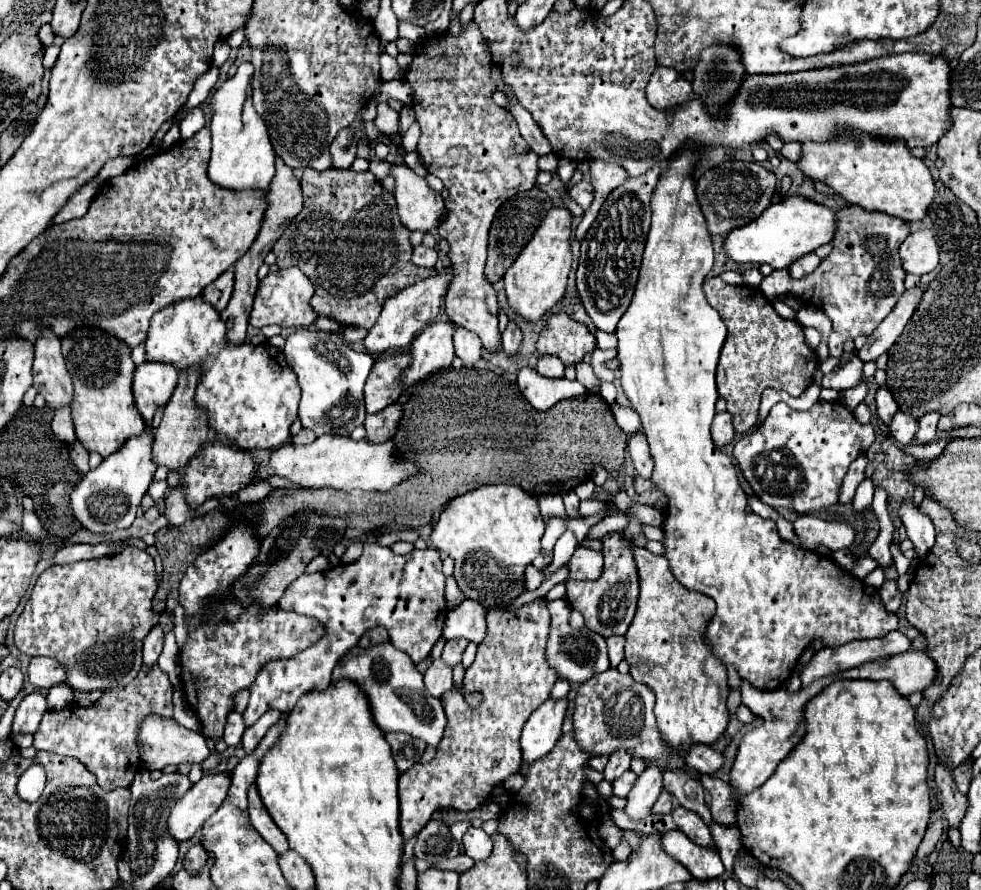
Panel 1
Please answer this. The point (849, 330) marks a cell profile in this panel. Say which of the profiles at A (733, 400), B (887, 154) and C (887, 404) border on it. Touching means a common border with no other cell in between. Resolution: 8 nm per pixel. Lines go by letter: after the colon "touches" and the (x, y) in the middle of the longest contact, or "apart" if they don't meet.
A: touches (763, 293)
B: touches (878, 212)
C: apart

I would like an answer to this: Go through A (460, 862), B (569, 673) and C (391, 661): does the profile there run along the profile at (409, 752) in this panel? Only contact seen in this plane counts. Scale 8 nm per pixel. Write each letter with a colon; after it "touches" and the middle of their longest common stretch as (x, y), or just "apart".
A: apart
B: apart
C: touches (409, 735)

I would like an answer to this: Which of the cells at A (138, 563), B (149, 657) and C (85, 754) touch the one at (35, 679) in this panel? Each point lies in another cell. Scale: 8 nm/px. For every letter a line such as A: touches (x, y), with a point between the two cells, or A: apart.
A: touches (54, 660)
B: apart
C: apart

